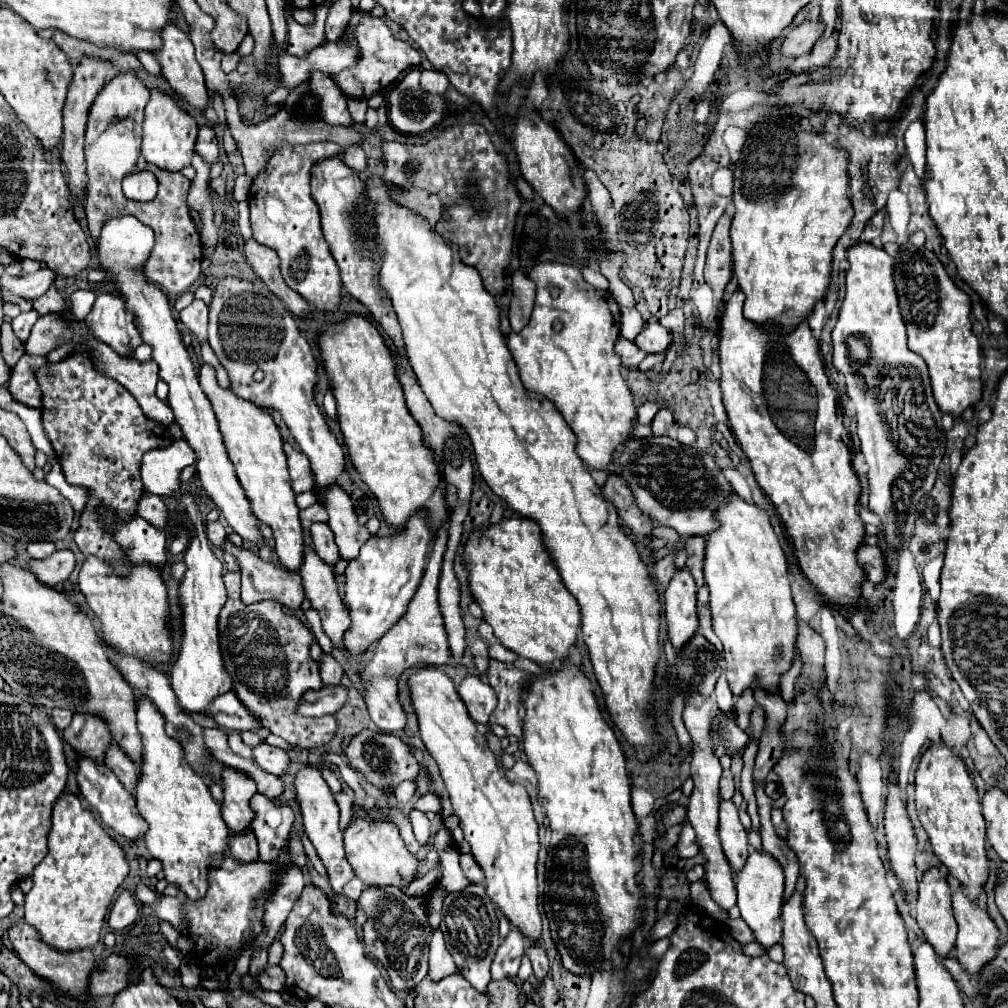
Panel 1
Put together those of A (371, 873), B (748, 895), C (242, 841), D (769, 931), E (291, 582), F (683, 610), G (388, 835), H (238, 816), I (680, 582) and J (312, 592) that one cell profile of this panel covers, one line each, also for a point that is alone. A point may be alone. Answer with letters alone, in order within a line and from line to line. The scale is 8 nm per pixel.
A G
B D
C
E
F I
H
J

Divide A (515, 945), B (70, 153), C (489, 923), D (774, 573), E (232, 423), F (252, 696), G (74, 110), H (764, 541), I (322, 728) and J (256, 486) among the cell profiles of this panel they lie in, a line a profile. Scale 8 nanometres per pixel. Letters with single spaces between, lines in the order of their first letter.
A
B G
C
D H
E J
F I

